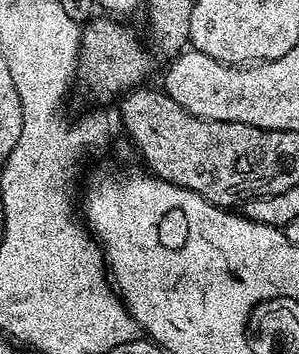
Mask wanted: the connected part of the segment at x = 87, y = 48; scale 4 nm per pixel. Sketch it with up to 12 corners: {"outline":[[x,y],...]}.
{"outline":[[117,18],[81,28],[78,81],[97,100],[138,87],[153,56]]}

